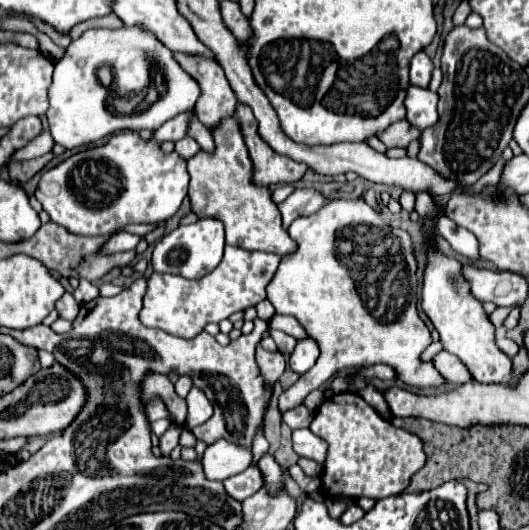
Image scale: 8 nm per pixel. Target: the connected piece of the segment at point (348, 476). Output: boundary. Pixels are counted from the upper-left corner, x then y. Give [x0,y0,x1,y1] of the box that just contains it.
[310,393,426,499]

